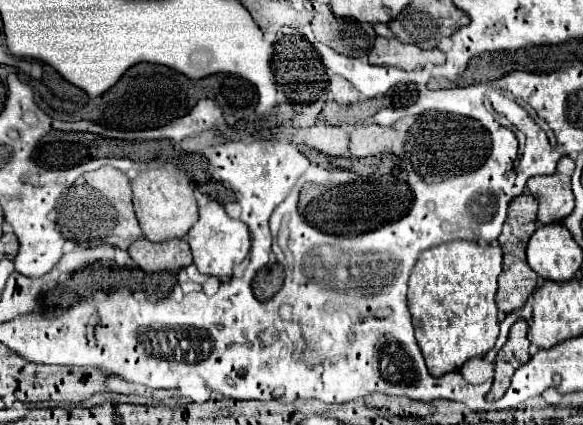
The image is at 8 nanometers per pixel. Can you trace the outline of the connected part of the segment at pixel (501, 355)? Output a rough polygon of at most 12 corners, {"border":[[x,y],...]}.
{"border":[[502,348],[486,400],[506,394],[512,374],[530,360],[528,348]]}

